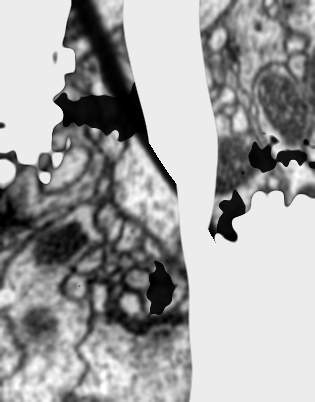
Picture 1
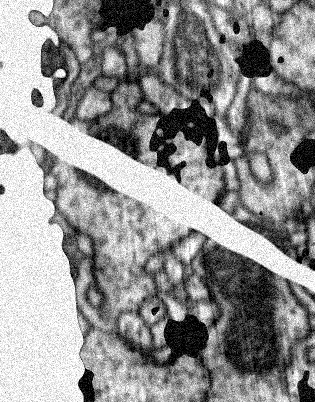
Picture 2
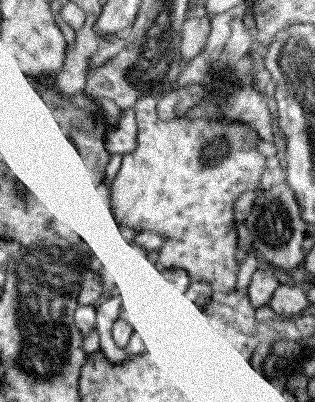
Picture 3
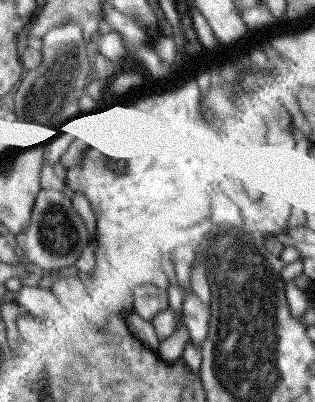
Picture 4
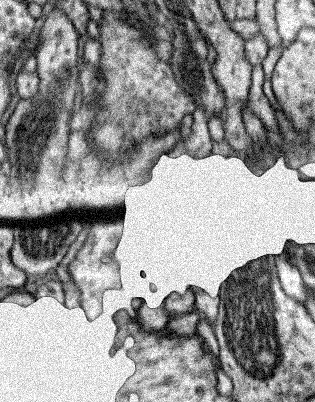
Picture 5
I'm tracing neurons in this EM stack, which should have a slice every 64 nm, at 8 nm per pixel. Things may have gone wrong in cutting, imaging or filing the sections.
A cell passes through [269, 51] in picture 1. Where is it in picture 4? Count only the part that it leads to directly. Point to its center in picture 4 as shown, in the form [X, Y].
[72, 2]

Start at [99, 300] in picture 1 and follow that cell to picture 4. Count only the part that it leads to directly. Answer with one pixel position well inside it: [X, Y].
[192, 358]

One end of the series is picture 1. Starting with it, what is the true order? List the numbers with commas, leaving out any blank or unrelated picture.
1, 2, 3, 4, 5

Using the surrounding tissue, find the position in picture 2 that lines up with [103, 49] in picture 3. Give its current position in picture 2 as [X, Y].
[235, 39]

